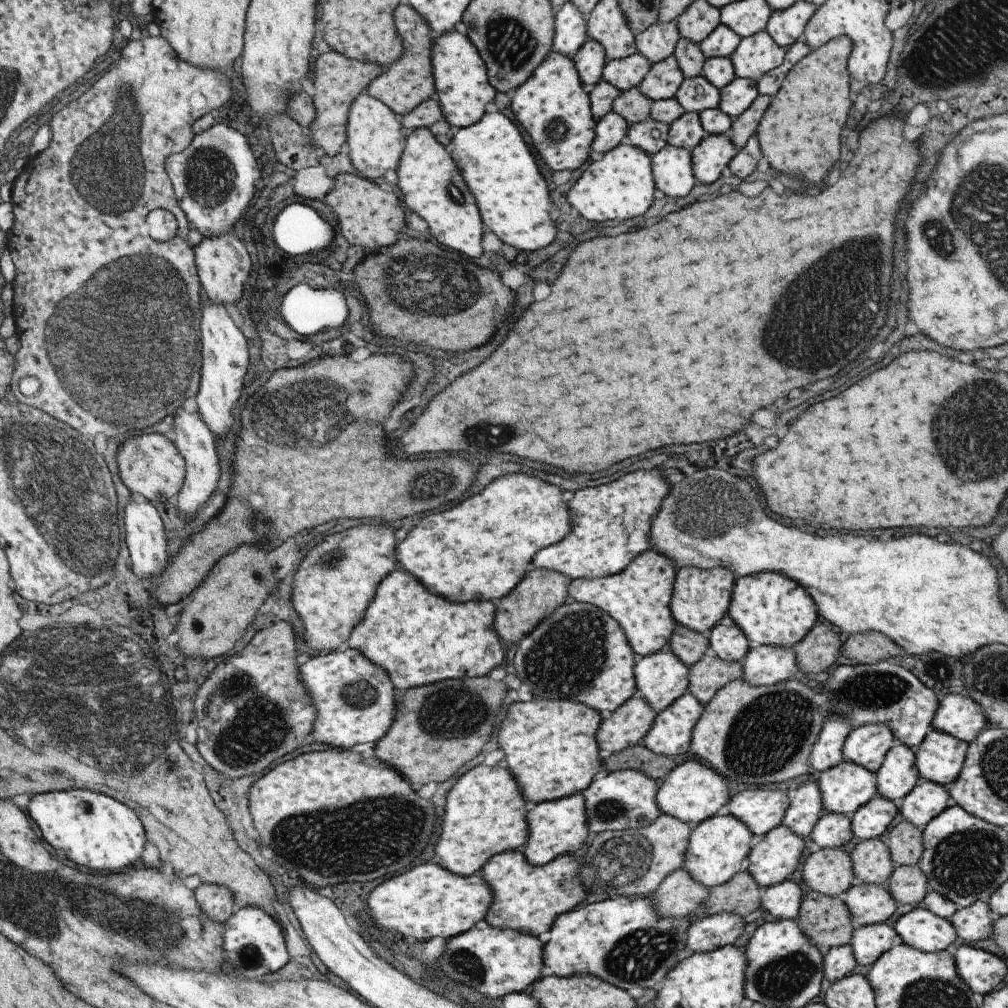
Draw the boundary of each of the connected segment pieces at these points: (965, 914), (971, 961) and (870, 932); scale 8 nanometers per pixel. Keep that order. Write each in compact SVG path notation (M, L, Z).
M976 901L966 908L957 909L947 920L953 926L953 930L955 930L955 936L965 942L979 942L991 937L992 918L993 916L989 908L987 908L987 903Z
M959 946L955 950L955 972L969 986L972 993L989 994L1007 974L1004 962L971 946Z
M875 923L863 927L855 927L849 938L849 946L855 960L855 964L869 966L885 950L889 950L896 943L897 936L893 932L893 926L889 924Z

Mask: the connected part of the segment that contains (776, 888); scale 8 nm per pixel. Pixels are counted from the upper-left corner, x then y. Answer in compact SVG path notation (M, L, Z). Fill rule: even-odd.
M786 878L763 890L758 908L777 920L795 920L801 898L800 885Z

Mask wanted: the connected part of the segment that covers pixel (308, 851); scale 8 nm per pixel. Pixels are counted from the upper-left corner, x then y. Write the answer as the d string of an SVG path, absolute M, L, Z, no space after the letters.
M335 748L301 753L277 764L250 786L251 824L248 828L253 830L254 840L261 838L257 844L263 844L269 848L269 852L281 858L285 856L285 860L291 860L299 878L313 886L377 880L389 874L397 874L395 870L411 866L411 862L421 856L425 840L431 844L437 838L439 818L435 808L429 799L421 799L414 788L393 767L382 763L375 756L362 759L357 752Z

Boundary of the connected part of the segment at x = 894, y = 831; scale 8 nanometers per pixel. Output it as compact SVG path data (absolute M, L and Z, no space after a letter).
M908 822L895 824L882 841L887 846L889 860L895 866L916 864L921 856L921 830Z

